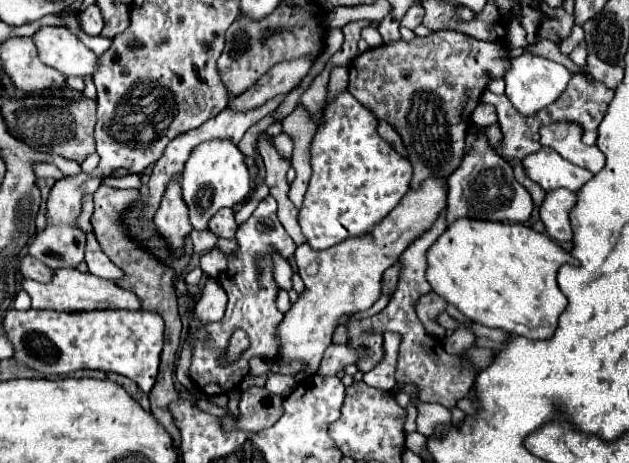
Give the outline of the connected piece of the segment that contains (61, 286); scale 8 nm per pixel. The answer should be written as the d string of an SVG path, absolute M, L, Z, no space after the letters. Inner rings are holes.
M77 268L55 270L55 276L49 284L41 284L25 278L21 286L31 296L35 310L59 310L59 312L87 312L87 310L107 310L107 308L141 310L141 300L133 292L119 288L111 280L103 280L93 274L83 274Z

